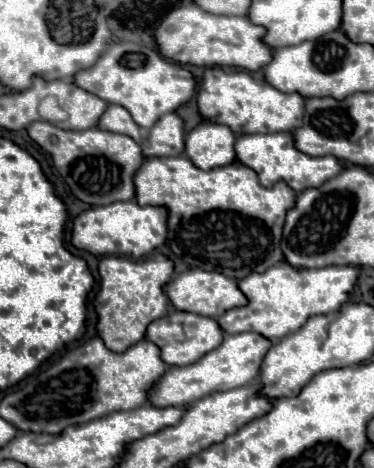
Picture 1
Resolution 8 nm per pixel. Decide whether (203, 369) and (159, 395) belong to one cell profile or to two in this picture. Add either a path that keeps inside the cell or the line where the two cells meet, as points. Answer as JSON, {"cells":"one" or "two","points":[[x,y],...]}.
{"cells":"one","points":[[180,377],[170,390]]}

